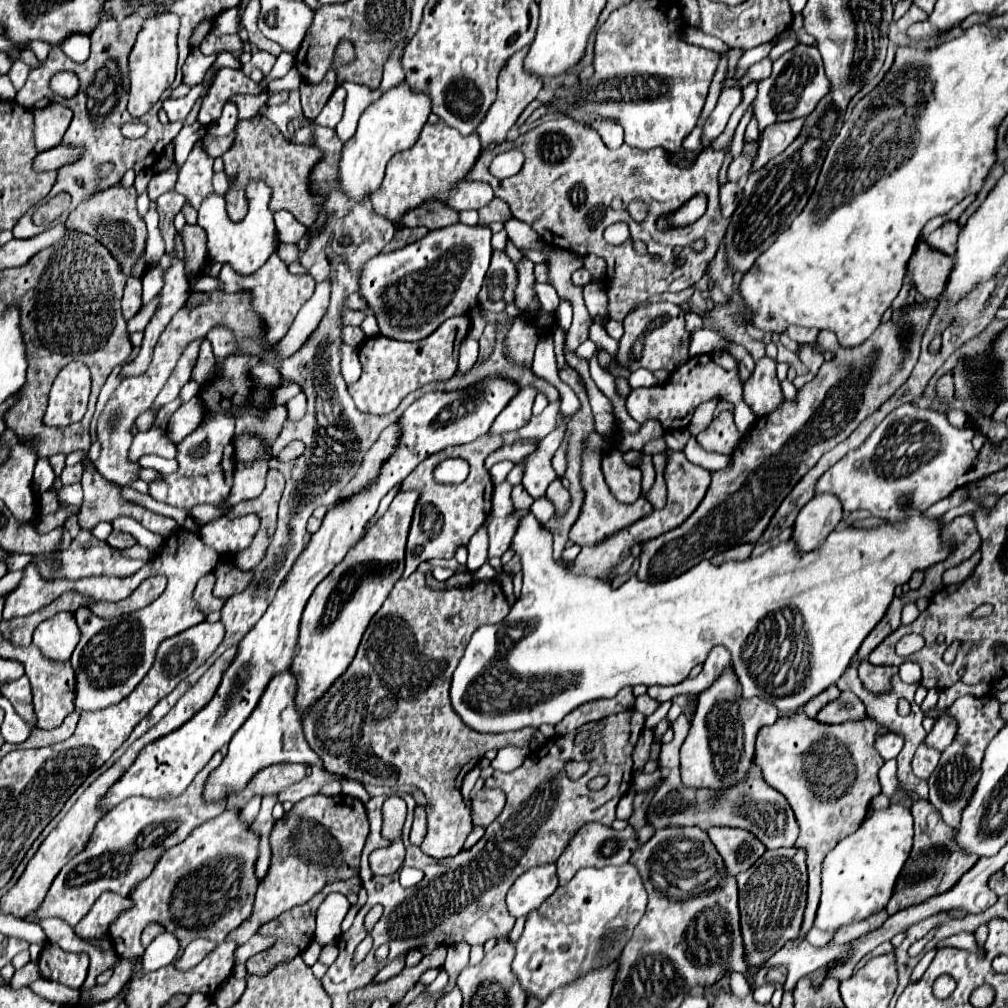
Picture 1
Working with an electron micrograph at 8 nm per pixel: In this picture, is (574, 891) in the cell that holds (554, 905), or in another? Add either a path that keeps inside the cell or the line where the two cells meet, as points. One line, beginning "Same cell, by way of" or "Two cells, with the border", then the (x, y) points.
Same cell, by way of (564, 899)

